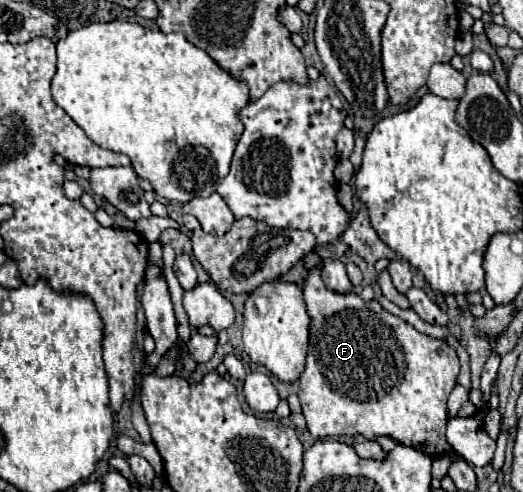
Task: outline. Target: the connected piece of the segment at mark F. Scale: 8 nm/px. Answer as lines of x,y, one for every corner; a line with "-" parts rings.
322,264
313,268
303,286
307,312
311,316
307,366
299,378
299,400
307,430
315,438
361,434
367,440
377,440
379,436
389,436
427,456
451,452
445,440
445,424
447,396
457,384
459,374
459,358
455,350
443,340
417,332
403,318
383,310
377,300
363,302
355,292
331,292
319,276
321,270

